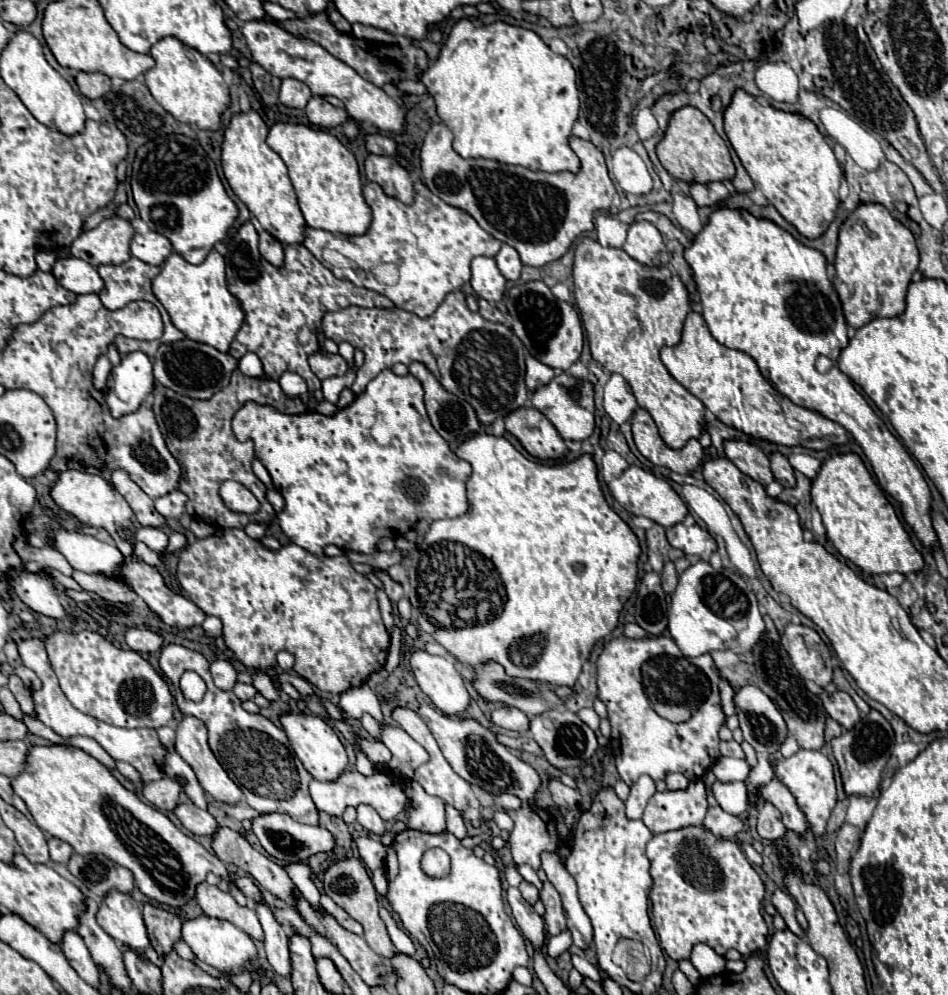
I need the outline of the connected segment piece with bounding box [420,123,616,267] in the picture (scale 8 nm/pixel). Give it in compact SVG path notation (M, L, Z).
M436 123L428 129L420 147L420 169L424 185L434 195L468 211L484 231L514 247L524 265L542 267L560 259L576 237L592 231L594 213L608 211L616 195L602 151L578 137L570 137L570 147L582 161L582 169L576 175L530 171L490 159L462 159L452 149L450 129L444 123Z

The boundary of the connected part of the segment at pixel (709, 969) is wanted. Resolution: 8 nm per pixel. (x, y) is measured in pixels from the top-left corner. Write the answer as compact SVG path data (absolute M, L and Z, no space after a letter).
M696 943L692 947L692 953L690 953L690 963L698 969L698 973L706 979L706 977L712 977L712 975L718 975L724 971L724 963L726 959L722 955L718 955L710 945L706 943Z

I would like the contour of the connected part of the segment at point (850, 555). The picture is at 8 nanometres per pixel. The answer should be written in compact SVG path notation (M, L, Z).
M856 453L832 455L822 463L818 477L812 481L812 503L822 515L822 523L834 549L864 573L908 575L918 573L924 567L922 555L912 545L894 507Z

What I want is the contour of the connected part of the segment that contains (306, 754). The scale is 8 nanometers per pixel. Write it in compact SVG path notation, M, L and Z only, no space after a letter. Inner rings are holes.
M282 715L280 723L290 739L290 745L294 747L298 759L302 761L302 765L306 767L306 771L318 779L318 781L334 781L338 779L338 775L342 775L342 771L348 765L348 757L346 757L346 749L338 739L338 733L322 719L316 715Z

